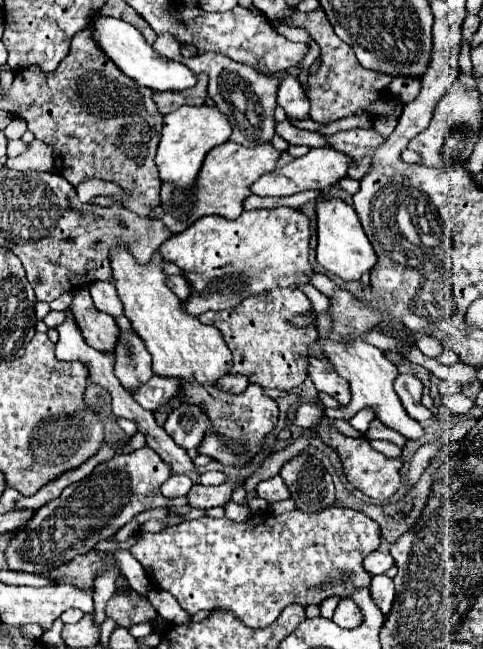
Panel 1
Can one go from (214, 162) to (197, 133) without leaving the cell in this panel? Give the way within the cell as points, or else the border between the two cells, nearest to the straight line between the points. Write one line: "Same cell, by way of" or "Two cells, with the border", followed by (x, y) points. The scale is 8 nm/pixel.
Two cells, with the border (175, 188), (192, 188), (207, 153), (217, 147), (217, 145), (226, 143), (229, 140)

